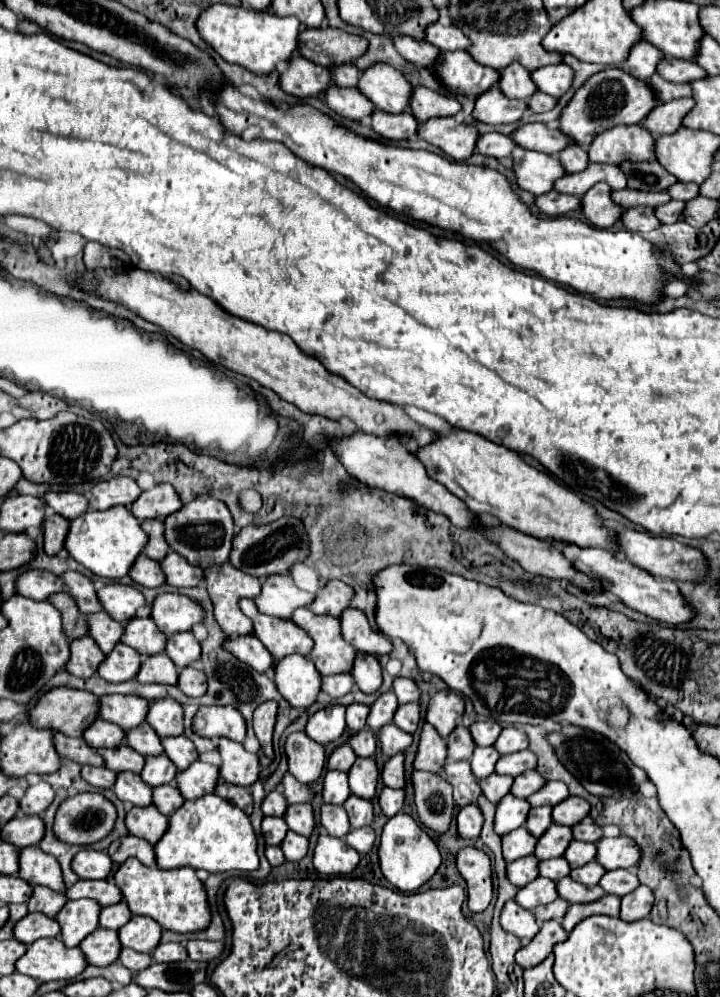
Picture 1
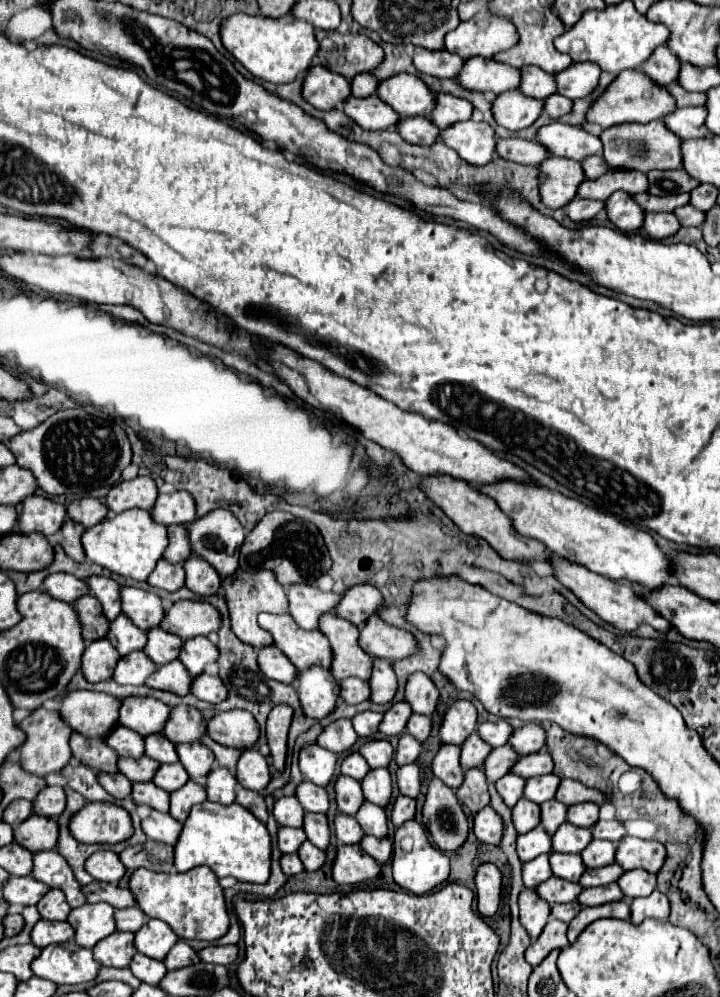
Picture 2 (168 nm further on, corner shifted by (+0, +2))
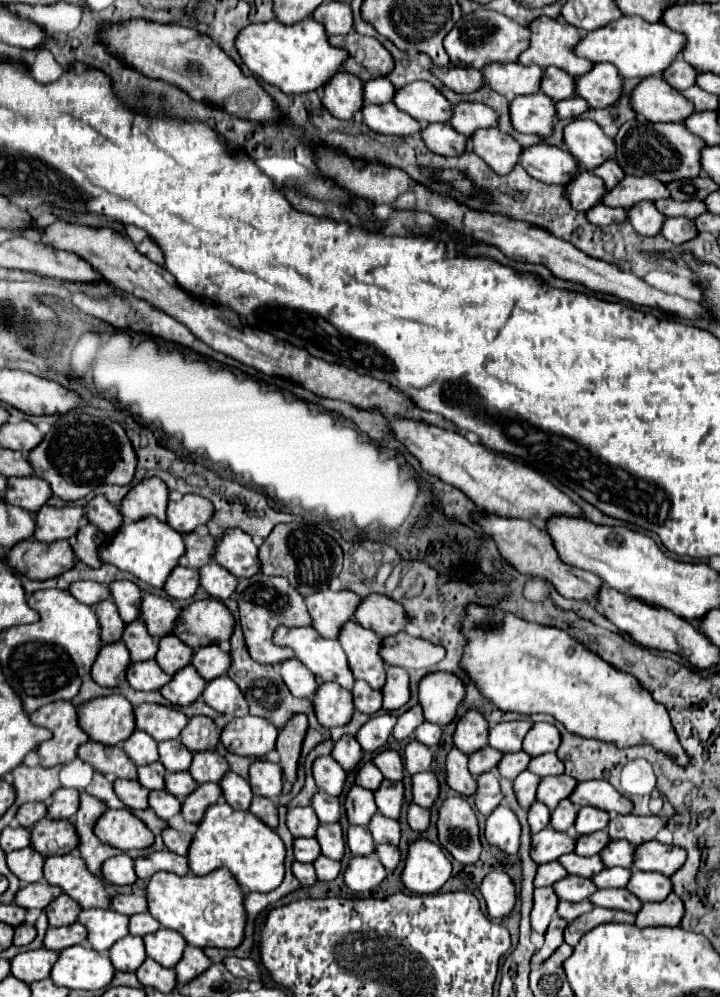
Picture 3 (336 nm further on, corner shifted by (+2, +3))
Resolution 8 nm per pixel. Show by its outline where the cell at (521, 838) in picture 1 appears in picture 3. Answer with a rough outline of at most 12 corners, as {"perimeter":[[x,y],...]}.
{"perimeter":[[544,828],[534,834],[534,862],[574,852],[578,836]]}

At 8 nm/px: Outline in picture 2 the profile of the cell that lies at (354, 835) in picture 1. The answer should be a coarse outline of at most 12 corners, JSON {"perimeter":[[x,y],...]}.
{"perimeter":[[366,835],[360,847],[384,863],[392,855],[388,837]]}

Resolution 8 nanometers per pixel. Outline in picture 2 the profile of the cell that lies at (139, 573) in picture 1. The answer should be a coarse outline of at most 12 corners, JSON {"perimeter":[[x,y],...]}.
{"perimeter":[[164,559],[148,575],[148,585],[166,591],[184,587],[182,565]]}

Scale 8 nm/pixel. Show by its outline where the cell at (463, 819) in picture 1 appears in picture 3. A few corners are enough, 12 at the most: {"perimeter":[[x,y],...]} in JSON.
{"perimeter":[[502,806],[486,820],[486,840],[506,854],[520,850],[520,822]]}

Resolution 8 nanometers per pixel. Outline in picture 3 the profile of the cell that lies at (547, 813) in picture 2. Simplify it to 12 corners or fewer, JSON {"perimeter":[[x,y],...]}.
{"perimeter":[[570,800],[552,812],[550,826],[566,832],[574,826],[578,806]]}

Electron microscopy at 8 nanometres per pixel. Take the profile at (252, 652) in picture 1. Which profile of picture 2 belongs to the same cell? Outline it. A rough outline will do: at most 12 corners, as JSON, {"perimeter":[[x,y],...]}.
{"perimeter":[[274,645],[256,649],[260,671],[292,683],[296,667]]}

